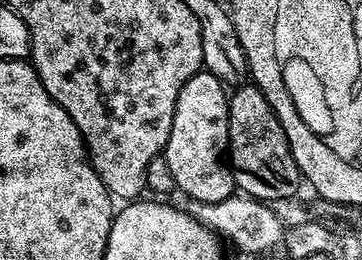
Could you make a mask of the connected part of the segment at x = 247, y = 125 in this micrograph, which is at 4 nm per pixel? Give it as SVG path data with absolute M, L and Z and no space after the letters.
M244 82L230 92L227 112L228 158L238 190L250 198L266 203L275 203L277 199L291 196L298 189L299 183L301 187L301 176L293 155L289 152L285 129L281 129L277 113L269 109L265 93L261 93L261 89L257 89L254 83Z

